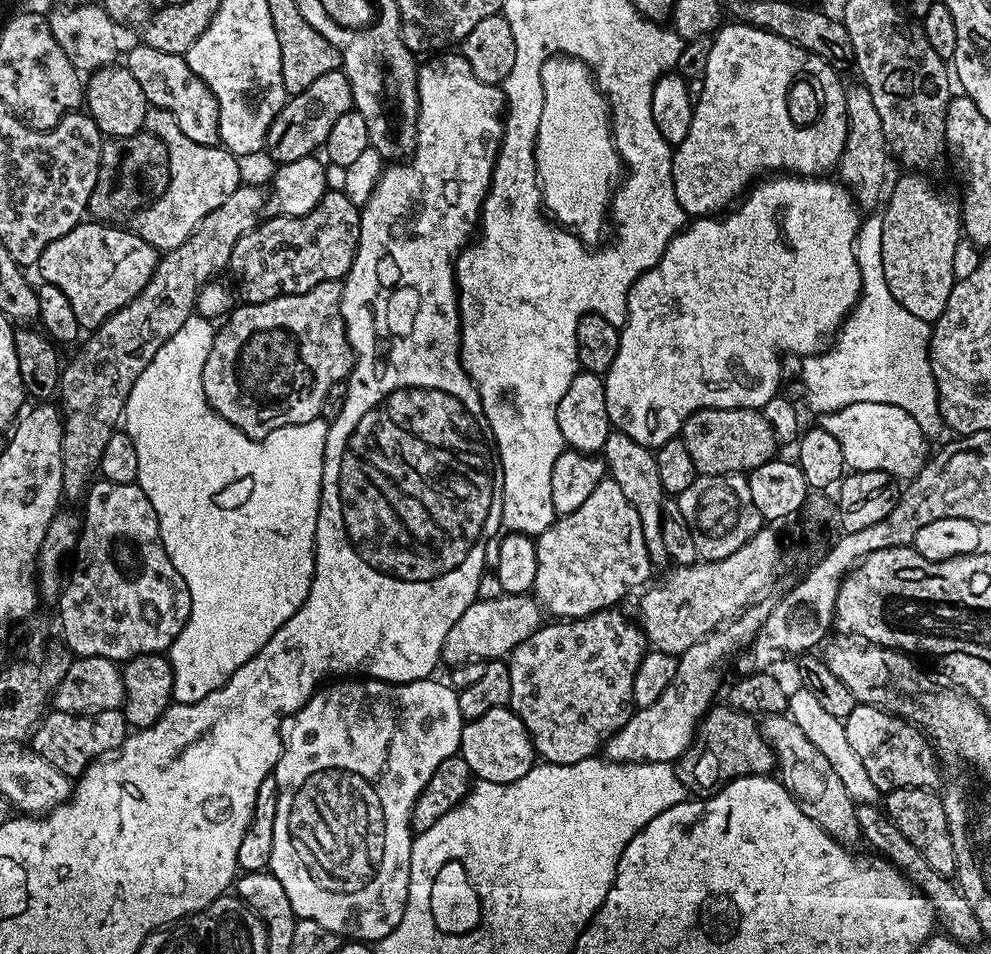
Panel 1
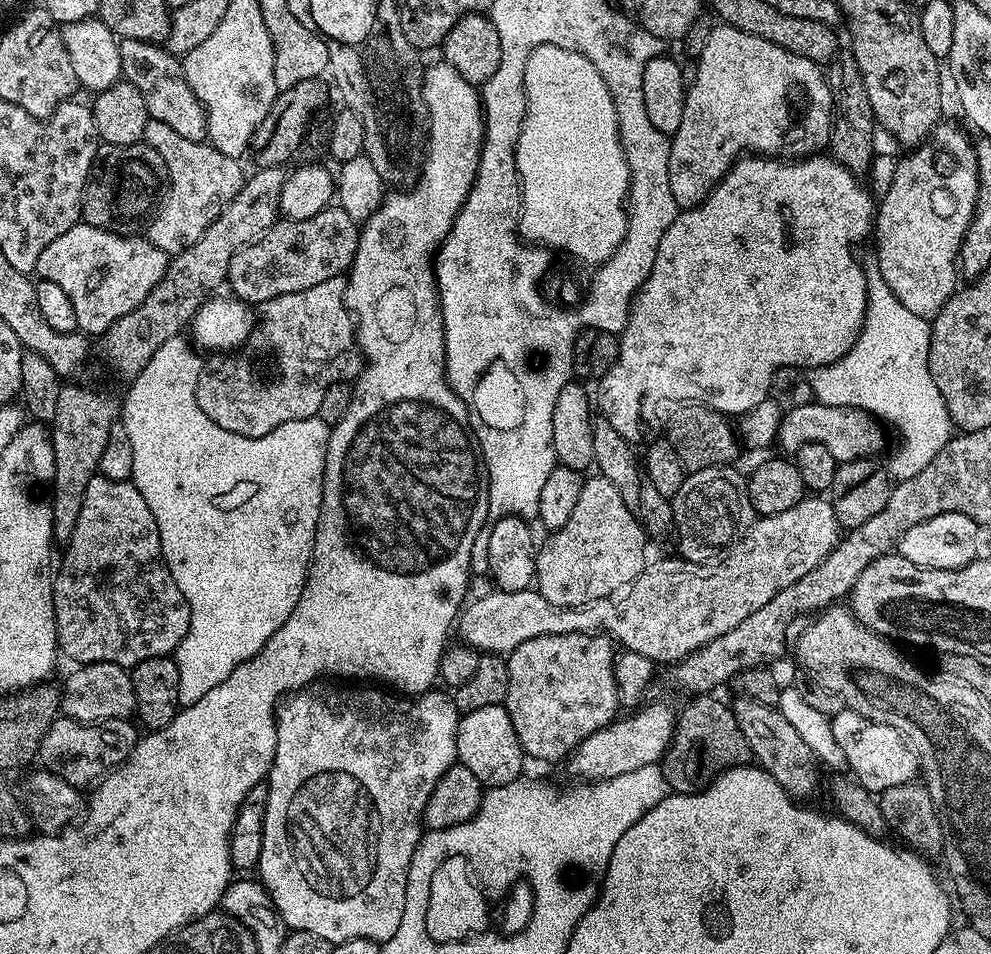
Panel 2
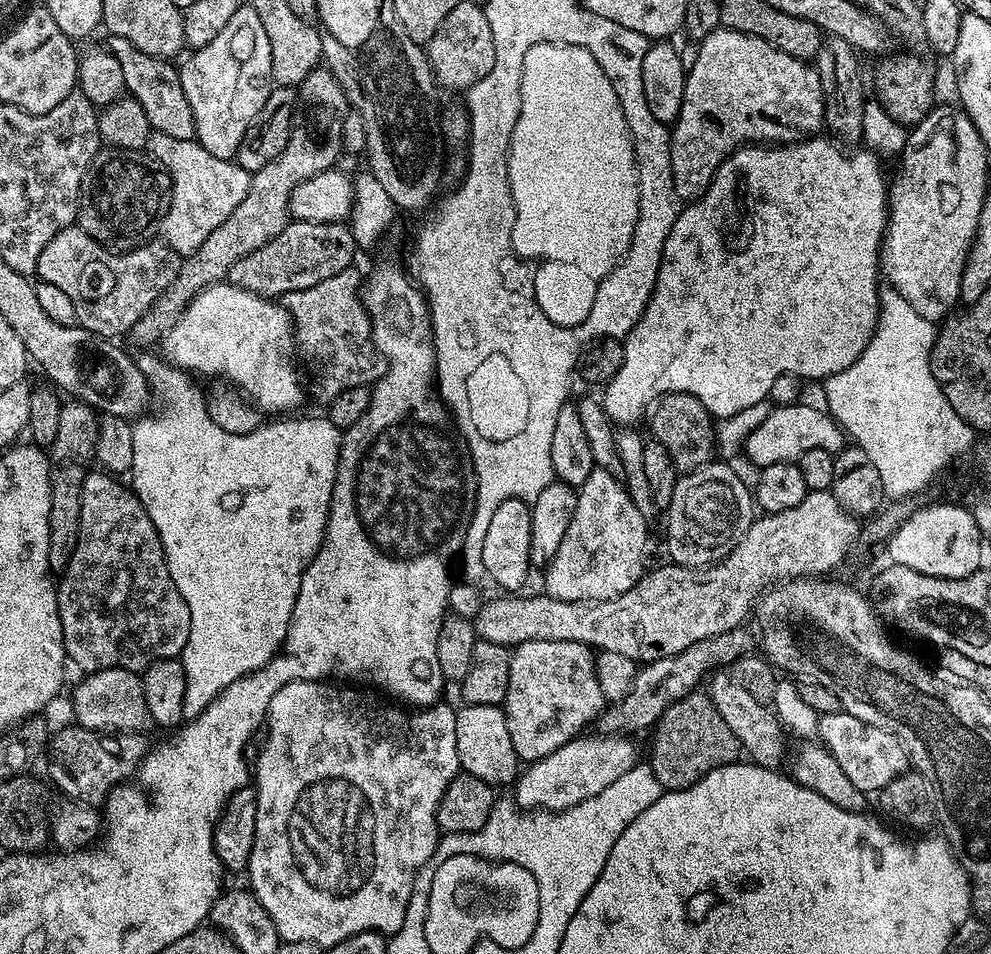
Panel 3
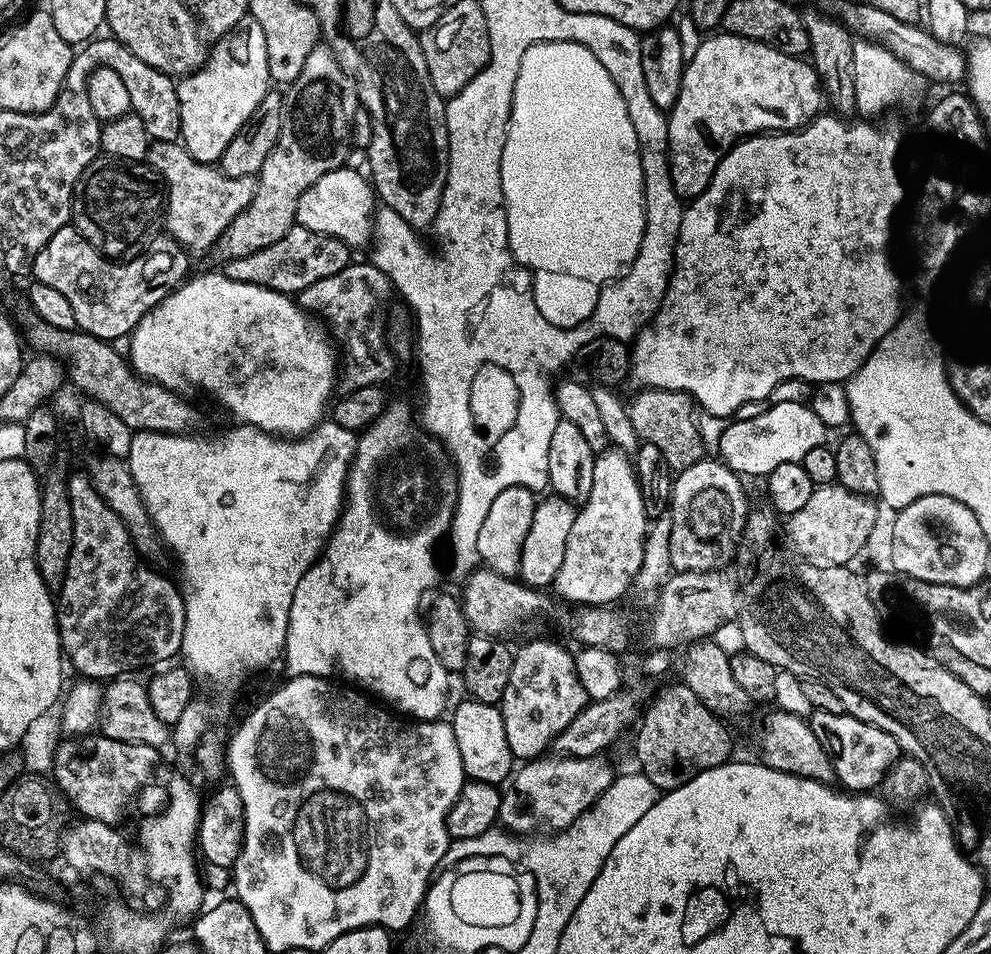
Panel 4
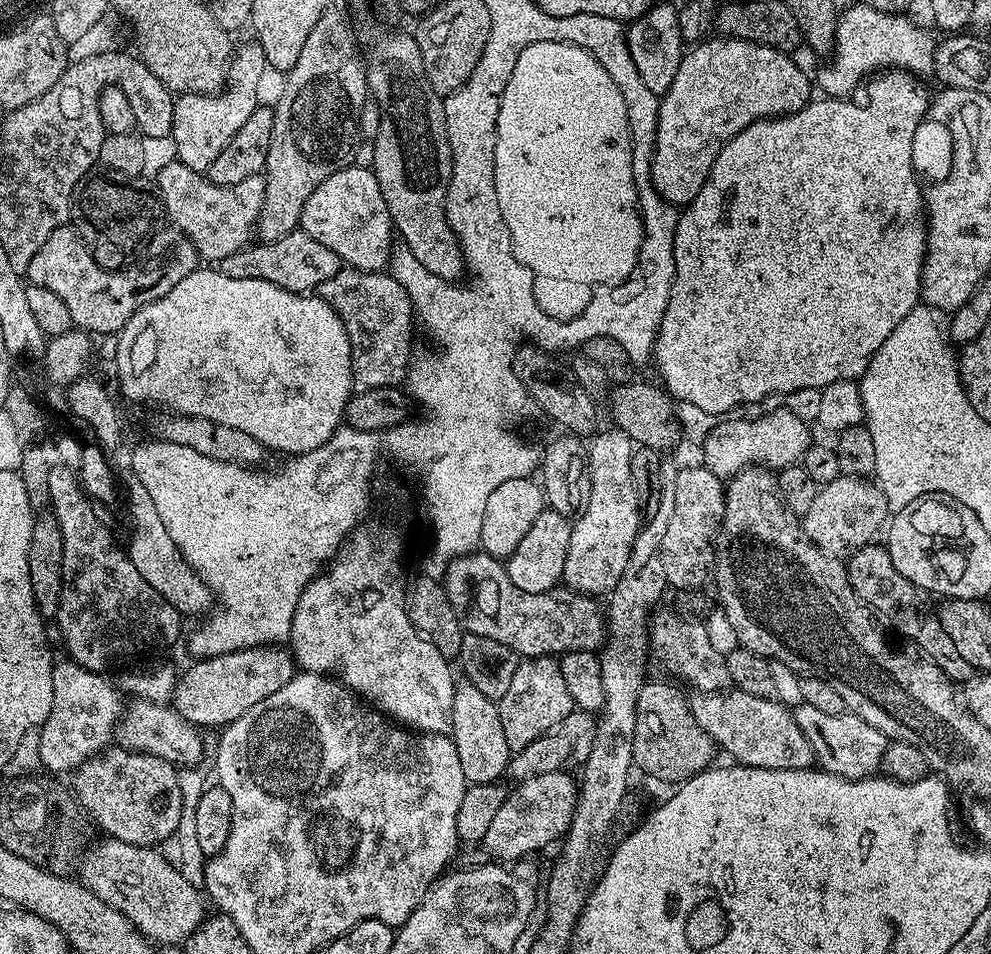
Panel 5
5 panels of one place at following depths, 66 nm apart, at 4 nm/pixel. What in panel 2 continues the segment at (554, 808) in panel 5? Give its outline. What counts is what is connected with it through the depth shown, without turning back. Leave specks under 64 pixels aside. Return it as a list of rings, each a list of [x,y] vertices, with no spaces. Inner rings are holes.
[[[650,704],[643,708],[628,714],[625,720],[613,720],[576,747],[576,751],[566,761],[569,774],[576,776],[572,778],[584,782],[609,780],[618,778],[618,774],[630,774],[630,770],[642,770],[642,766],[660,764],[664,759],[664,751],[676,733],[678,712],[668,704]]]

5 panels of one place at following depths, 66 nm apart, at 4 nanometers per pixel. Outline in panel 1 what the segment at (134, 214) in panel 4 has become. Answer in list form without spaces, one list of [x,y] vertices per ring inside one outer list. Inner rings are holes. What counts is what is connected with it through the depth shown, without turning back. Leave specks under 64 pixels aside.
[[[141,130],[129,136],[118,136],[103,141],[98,159],[98,182],[90,194],[88,212],[97,221],[108,222],[112,212],[131,214],[151,204],[166,190],[170,182],[170,162],[166,146],[152,132]]]

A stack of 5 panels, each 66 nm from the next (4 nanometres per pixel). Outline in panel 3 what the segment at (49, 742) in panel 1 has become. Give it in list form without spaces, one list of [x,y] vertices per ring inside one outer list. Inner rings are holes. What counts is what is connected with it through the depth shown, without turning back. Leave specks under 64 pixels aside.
[[[60,728],[51,733],[52,760],[69,776],[64,788],[69,792],[73,801],[81,804],[99,805],[108,799],[108,793],[117,784],[125,783],[129,778],[137,775],[140,764],[150,751],[150,744],[138,732],[118,732],[115,734],[101,734],[92,728]]]

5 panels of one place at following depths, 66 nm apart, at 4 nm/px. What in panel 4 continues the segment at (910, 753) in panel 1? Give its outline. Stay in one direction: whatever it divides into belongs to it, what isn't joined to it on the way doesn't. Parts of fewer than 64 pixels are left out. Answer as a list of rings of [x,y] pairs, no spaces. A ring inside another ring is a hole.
[[[813,711],[810,723],[818,742],[822,742],[822,750],[826,750],[834,766],[839,787],[849,793],[868,794],[879,789],[890,766],[894,766],[894,762],[902,755],[898,742],[886,734],[886,730],[853,716]]]

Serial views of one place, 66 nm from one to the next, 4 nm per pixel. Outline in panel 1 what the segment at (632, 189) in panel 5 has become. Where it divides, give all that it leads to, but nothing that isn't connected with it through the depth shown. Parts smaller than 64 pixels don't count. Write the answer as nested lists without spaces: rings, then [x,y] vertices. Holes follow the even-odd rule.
[[[555,56],[543,64],[540,71],[543,98],[540,99],[540,116],[536,116],[536,132],[532,132],[532,188],[536,188],[536,216],[552,228],[552,232],[564,232],[568,240],[576,240],[580,244],[580,252],[588,252],[588,256],[600,256],[600,264],[604,264],[604,252],[616,252],[620,248],[620,220],[616,220],[616,200],[620,200],[620,192],[624,192],[624,184],[632,180],[632,168],[628,168],[628,160],[624,160],[624,152],[620,152],[620,140],[616,140],[616,108],[608,111],[608,101],[596,85],[592,73],[580,60],[572,57]]]

